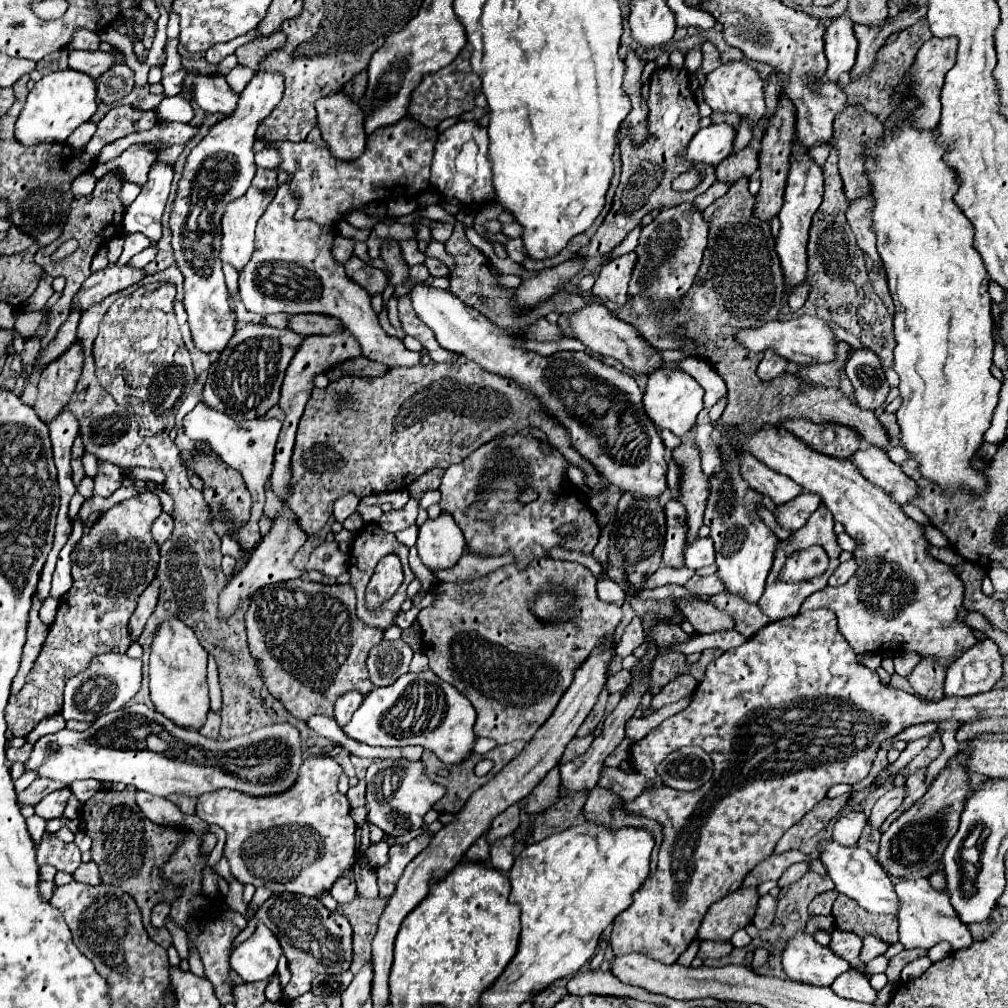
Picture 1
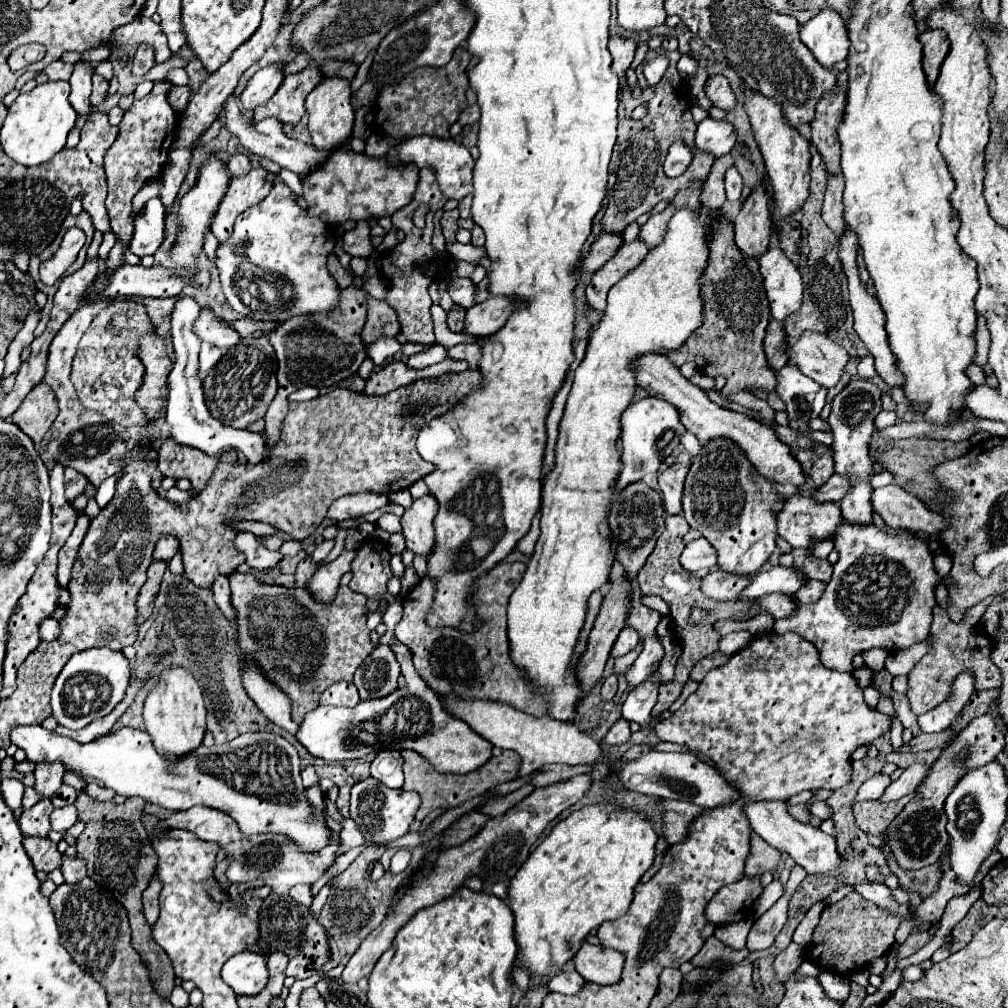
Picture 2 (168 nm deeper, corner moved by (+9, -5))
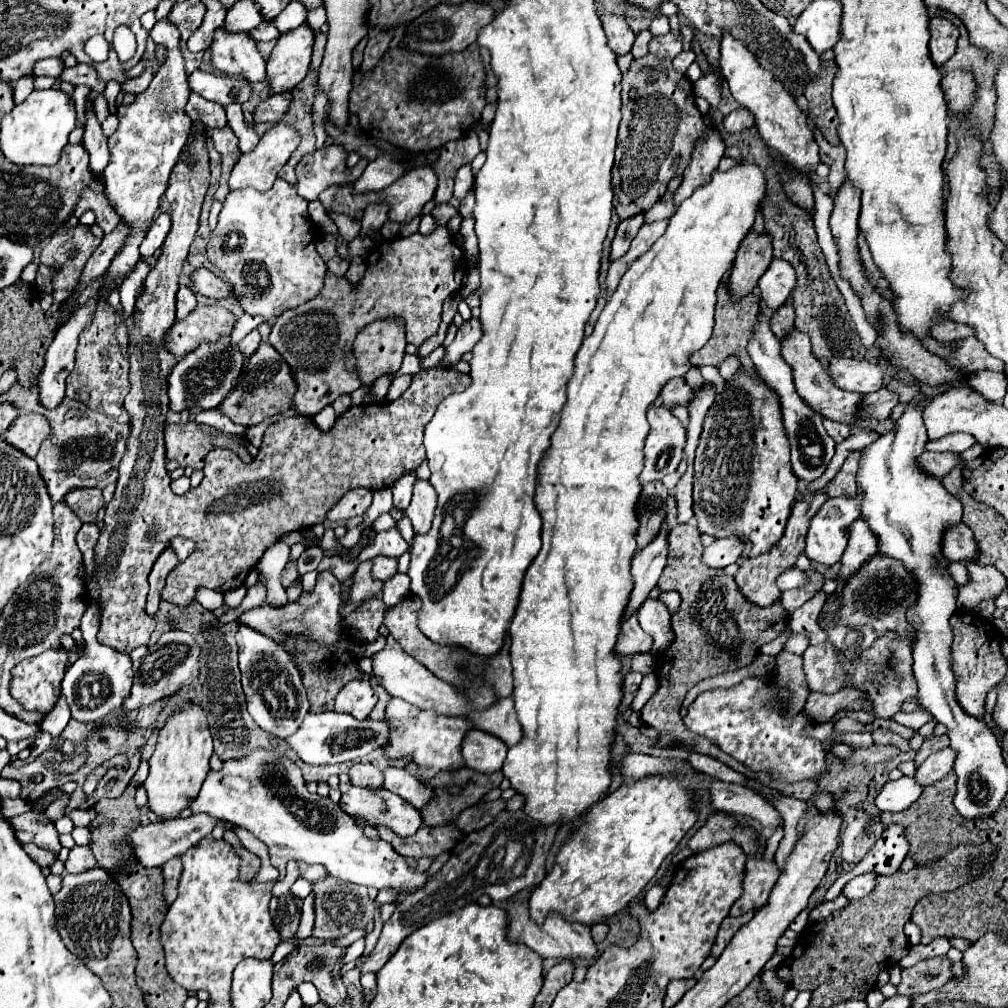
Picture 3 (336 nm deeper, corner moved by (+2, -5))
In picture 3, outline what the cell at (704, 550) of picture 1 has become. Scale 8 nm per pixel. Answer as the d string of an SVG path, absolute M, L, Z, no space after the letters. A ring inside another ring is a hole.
M726 538L726 540L716 540L710 546L704 548L702 562L712 566L712 568L724 568L728 564L734 564L744 548L744 542L740 538Z

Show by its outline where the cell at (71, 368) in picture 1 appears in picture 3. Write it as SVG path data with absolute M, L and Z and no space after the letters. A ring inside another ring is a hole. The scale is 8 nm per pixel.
M22 414L18 416L8 432L6 432L6 440L20 448L24 454L28 456L36 456L40 450L40 444L48 438L48 434L52 432L52 428L48 426L48 418L42 414Z

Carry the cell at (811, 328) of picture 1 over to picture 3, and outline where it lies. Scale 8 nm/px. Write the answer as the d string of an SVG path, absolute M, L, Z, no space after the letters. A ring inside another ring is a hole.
M830 358L826 364L826 372L834 378L836 386L858 394L876 392L882 388L884 382L882 366L870 364L868 360Z

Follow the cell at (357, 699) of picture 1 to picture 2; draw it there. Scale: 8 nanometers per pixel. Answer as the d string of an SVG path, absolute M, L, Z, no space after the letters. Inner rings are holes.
M335 682L321 694L321 704L325 706L347 706L353 708L359 704L359 692L353 682Z

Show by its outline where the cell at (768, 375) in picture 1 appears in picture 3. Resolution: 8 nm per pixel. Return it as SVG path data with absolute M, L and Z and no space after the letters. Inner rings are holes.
M786 302L770 318L770 330L782 342L786 338L786 334L790 332L790 328L794 328L794 308L792 308L792 302Z

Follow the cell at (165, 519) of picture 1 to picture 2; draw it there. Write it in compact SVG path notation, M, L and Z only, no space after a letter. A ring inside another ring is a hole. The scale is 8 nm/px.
M161 536L157 546L155 546L155 552L153 552L153 558L161 558L165 562L171 562L171 558L177 554L179 550L179 540L175 536Z

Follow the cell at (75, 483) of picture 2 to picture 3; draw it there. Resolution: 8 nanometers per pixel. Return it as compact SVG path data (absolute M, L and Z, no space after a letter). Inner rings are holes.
M70 490L66 502L82 522L94 522L98 510L104 506L102 490Z

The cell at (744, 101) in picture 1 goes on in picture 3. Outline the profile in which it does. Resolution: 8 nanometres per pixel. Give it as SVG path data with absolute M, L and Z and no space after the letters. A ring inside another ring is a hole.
M716 74L702 76L700 80L694 82L694 94L706 98L712 108L718 108L722 102L722 82L724 82L722 74L720 78L716 78Z

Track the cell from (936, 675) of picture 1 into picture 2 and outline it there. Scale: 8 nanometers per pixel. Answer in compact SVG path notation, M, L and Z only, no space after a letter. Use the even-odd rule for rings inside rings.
M989 596L989 598L981 600L981 602L977 602L973 608L969 608L965 612L961 622L951 622L947 612L941 612L941 606L933 608L933 624L931 624L931 634L927 638L931 648L915 664L915 668L909 672L909 692L907 692L907 698L911 702L911 710L917 716L925 714L925 712L933 710L935 706L939 706L941 702L945 702L951 696L951 686L953 686L955 678L959 674L967 672L967 670L975 678L975 690L977 692L1001 686L1001 670L997 672L997 666L991 662L993 642L991 642L991 638L987 634L983 634L983 640L981 640L981 630L977 628L985 608L991 602L997 602L999 598L1001 596Z

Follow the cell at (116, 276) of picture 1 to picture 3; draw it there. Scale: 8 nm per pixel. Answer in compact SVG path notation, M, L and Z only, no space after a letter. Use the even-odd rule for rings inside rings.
M198 268L194 270L194 274L190 276L196 292L200 292L202 296L208 298L226 298L230 296L230 288L228 284L224 284L214 272L210 272L208 268Z

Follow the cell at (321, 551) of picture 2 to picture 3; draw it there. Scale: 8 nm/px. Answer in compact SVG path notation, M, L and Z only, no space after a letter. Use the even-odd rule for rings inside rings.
M320 546L306 548L306 552L298 558L298 572L300 572L300 576L310 572L310 570L316 570L316 566L320 564L322 558L324 558L324 550Z

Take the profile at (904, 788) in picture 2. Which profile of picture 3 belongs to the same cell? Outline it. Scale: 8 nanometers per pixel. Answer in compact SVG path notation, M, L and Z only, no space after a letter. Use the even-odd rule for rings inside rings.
M944 748L940 752L934 752L930 754L916 770L916 776L914 780L920 784L920 786L928 786L932 782L938 782L940 778L944 778L950 770L952 770L952 764L954 764L954 750L950 748Z

